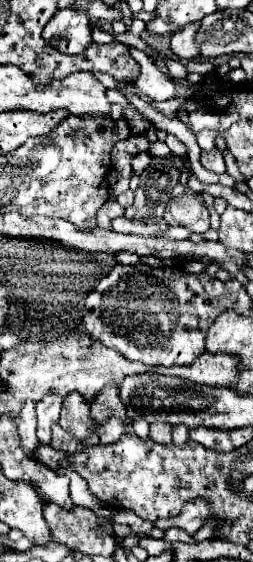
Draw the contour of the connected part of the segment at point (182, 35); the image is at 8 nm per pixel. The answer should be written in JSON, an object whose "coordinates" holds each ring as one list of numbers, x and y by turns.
{"coordinates":[[192,22,192,26,184,26,180,28,176,34,172,34,170,40,170,52,176,58,196,58,196,50,200,50,200,46,196,46,196,30,198,24]]}

